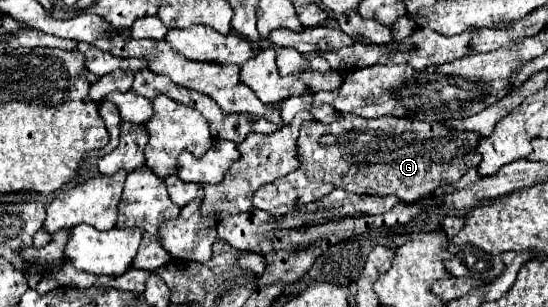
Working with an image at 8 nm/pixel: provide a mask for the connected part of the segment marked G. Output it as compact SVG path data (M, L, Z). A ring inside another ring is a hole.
M347 115L337 123L339 141L335 145L319 145L319 137L325 133L331 133L331 125L315 121L303 123L301 137L297 141L301 167L293 175L290 173L277 178L273 183L258 189L253 197L253 205L257 209L279 217L295 207L319 201L331 193L331 189L367 195L397 195L407 203L415 203L431 195L441 185L457 183L467 173L467 169L477 167L481 161L477 153L479 135L451 131L443 123L411 121L399 117L363 119L357 115Z

